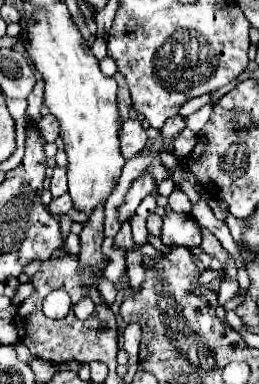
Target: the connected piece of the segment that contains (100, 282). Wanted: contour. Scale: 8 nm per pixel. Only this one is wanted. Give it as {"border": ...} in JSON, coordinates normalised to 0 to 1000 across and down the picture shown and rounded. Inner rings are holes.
{"border":[[[386,719],[386,724],[371,729],[371,745],[378,745],[378,755],[386,755],[402,786],[409,786],[417,797],[440,797],[440,781],[448,781],[448,766],[456,766],[448,745],[440,745],[432,734],[417,734],[402,719]]]}

